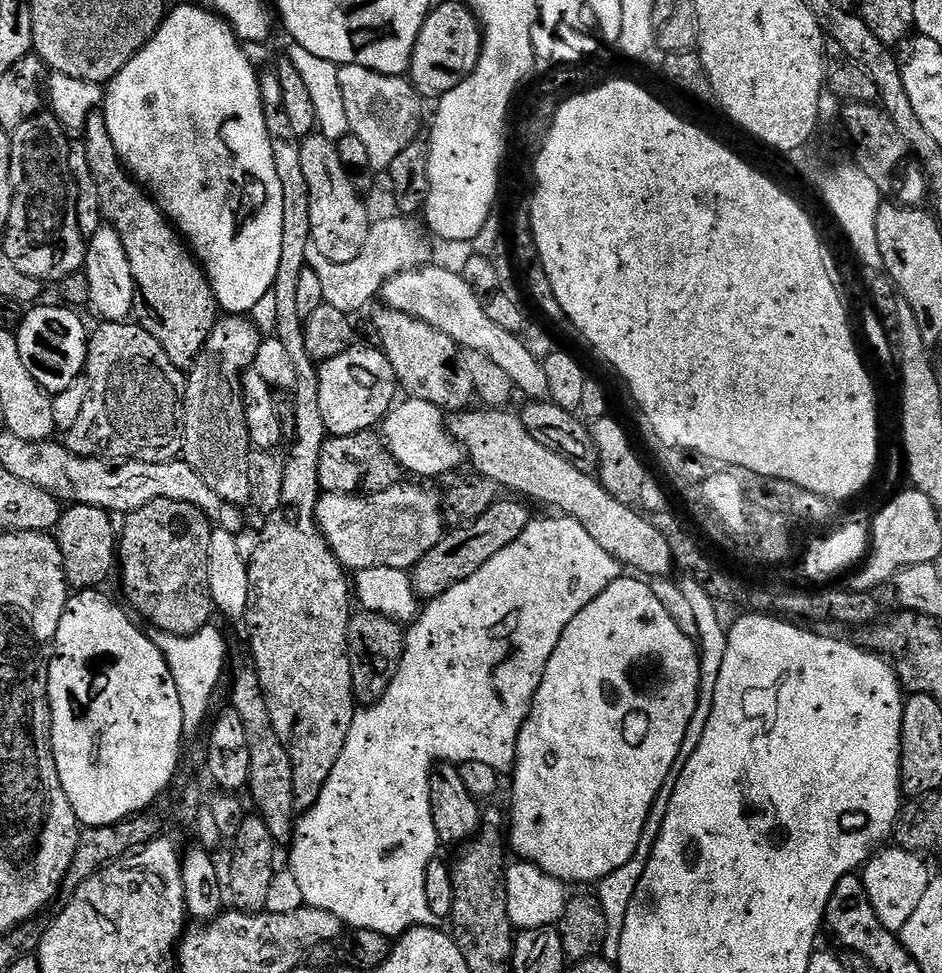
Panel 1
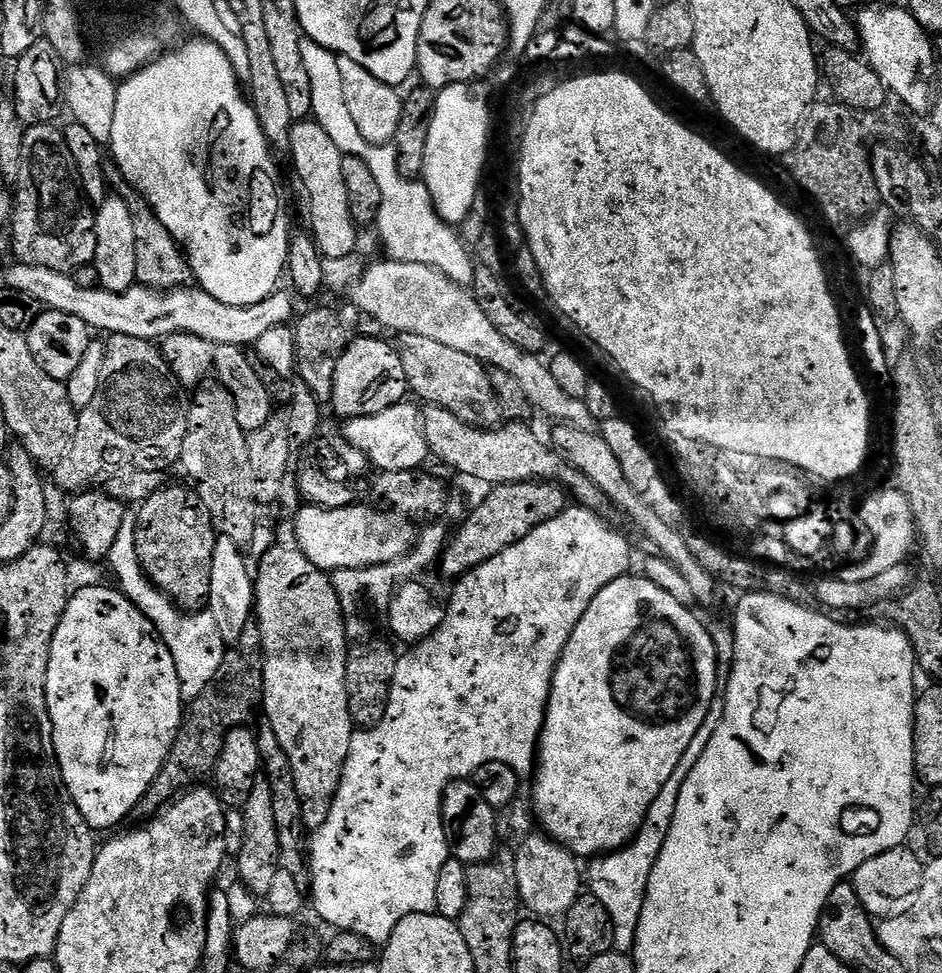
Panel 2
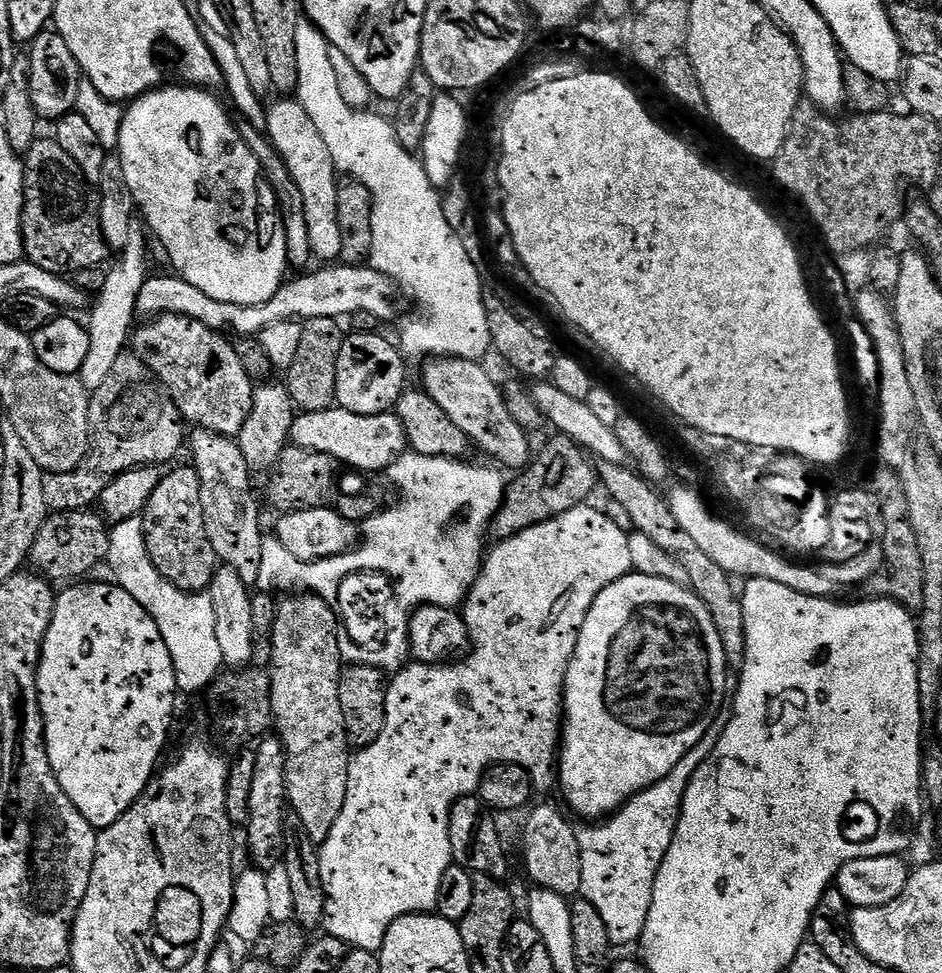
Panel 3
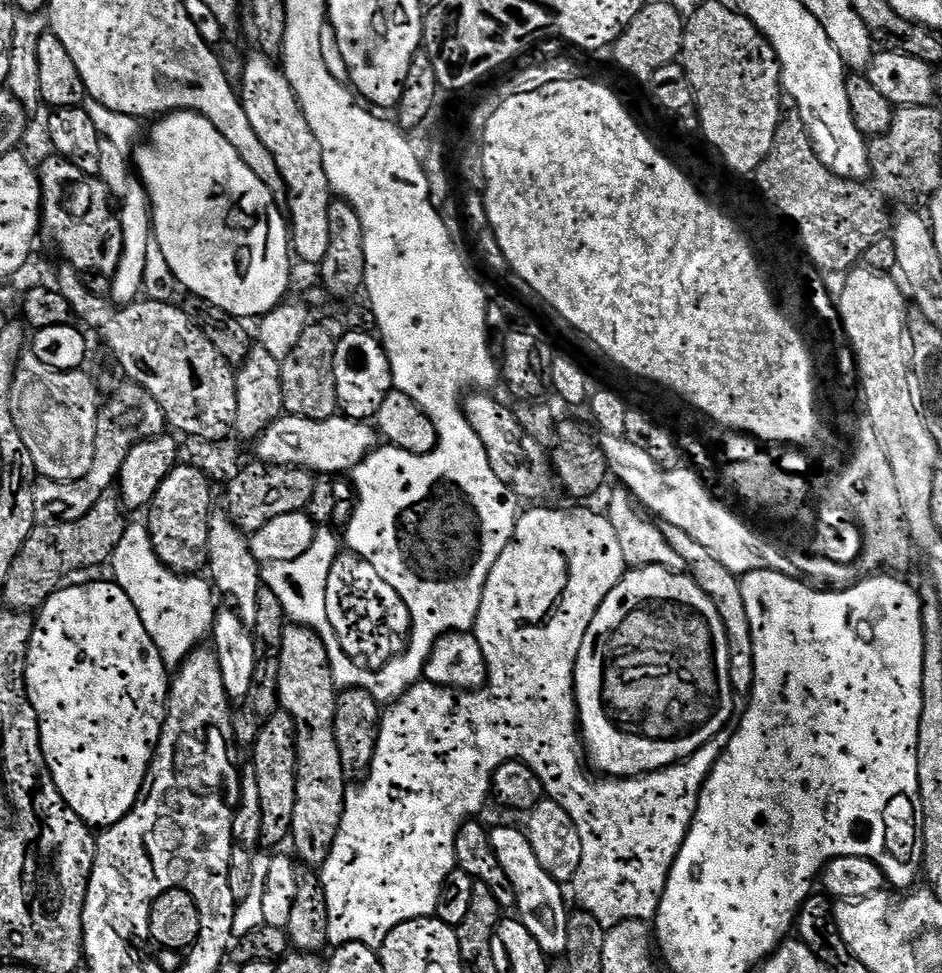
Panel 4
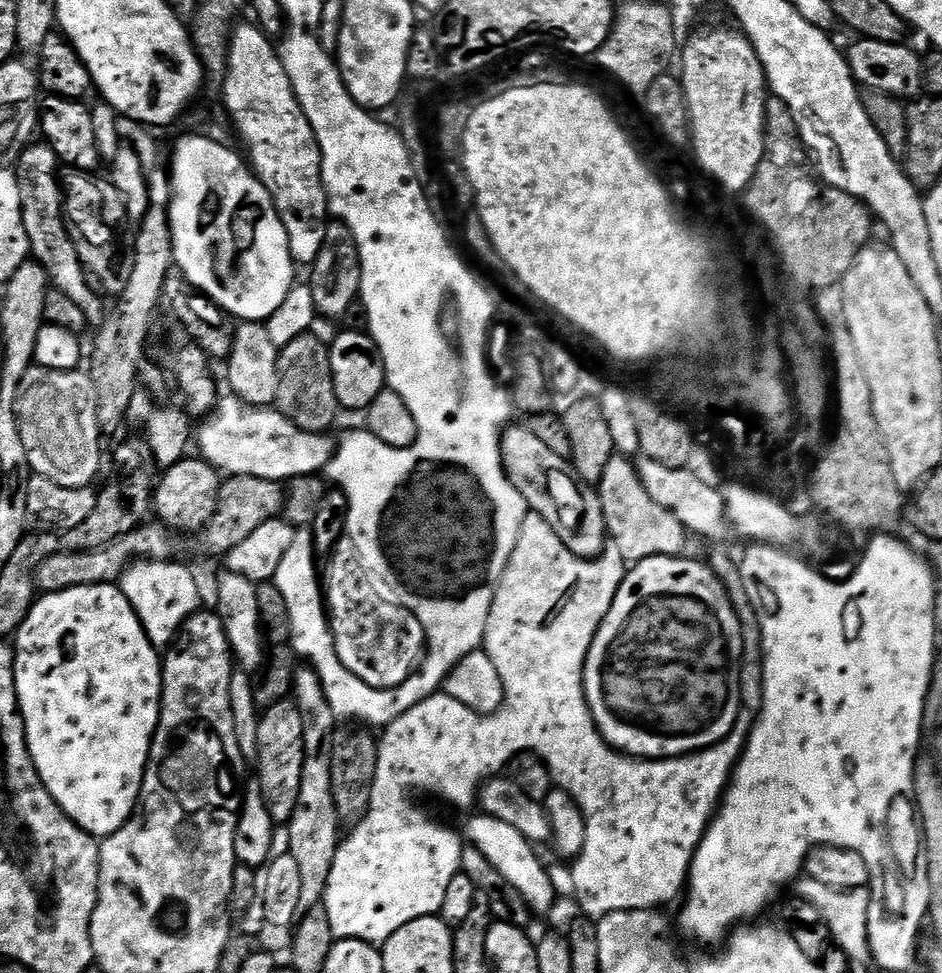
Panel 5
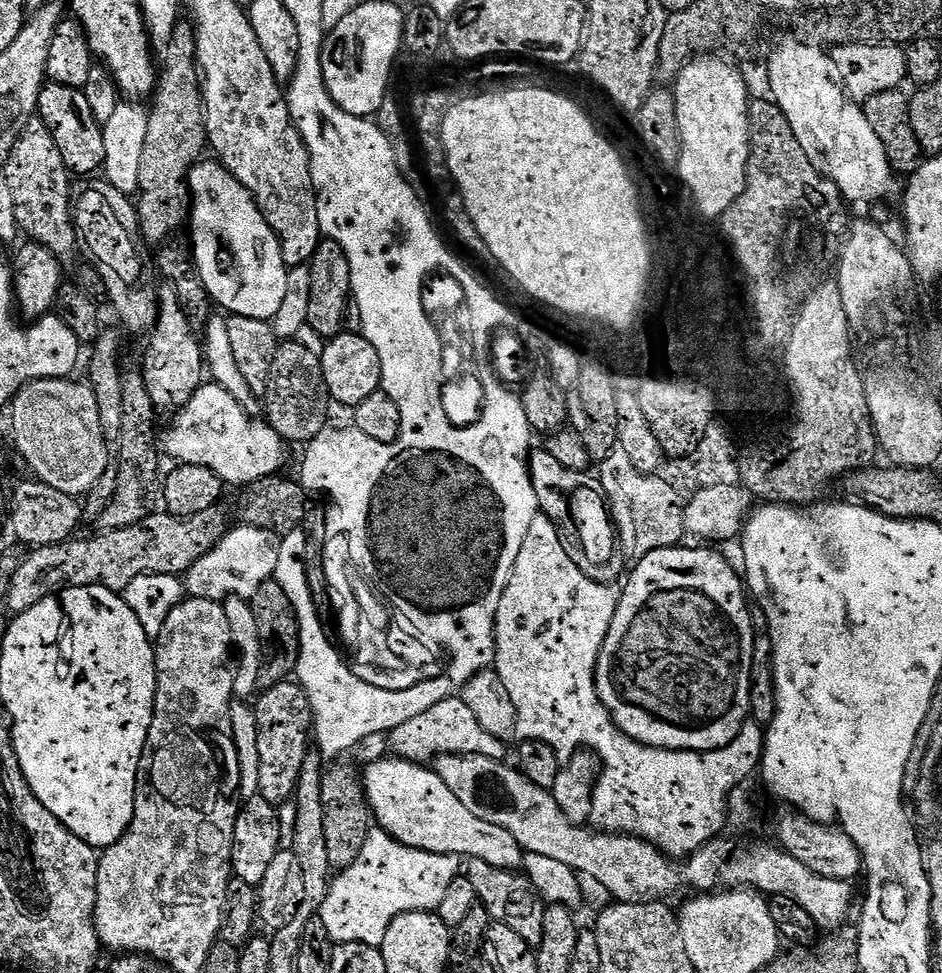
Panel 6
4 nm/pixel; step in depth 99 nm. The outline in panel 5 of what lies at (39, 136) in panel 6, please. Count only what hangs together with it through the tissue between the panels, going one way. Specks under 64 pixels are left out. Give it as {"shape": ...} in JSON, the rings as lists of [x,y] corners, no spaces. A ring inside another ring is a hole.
{"shape":[[[46,142],[29,143],[14,165],[18,186],[22,194],[22,222],[30,242],[31,259],[38,261],[48,275],[51,287],[62,290],[81,307],[89,327],[98,328],[105,321],[102,312],[105,299],[93,294],[86,286],[86,269],[76,255],[76,247],[64,220],[64,194],[62,191],[62,165],[54,150]]]}

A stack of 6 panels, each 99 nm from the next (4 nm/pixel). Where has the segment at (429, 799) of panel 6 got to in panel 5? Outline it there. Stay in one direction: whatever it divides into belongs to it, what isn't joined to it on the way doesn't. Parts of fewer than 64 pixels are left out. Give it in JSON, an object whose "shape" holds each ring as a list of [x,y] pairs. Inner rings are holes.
{"shape":[[[475,815],[468,820],[467,843],[477,848],[486,858],[486,862],[490,862],[490,866],[494,866],[498,874],[502,874],[502,878],[506,878],[506,882],[514,886],[518,894],[522,894],[522,898],[533,913],[550,911],[552,903],[556,900],[556,888],[552,885],[543,862],[536,857],[537,849],[534,845],[525,836],[518,834],[518,830],[514,830],[514,826],[509,826],[507,822],[501,822],[493,816]]]}

